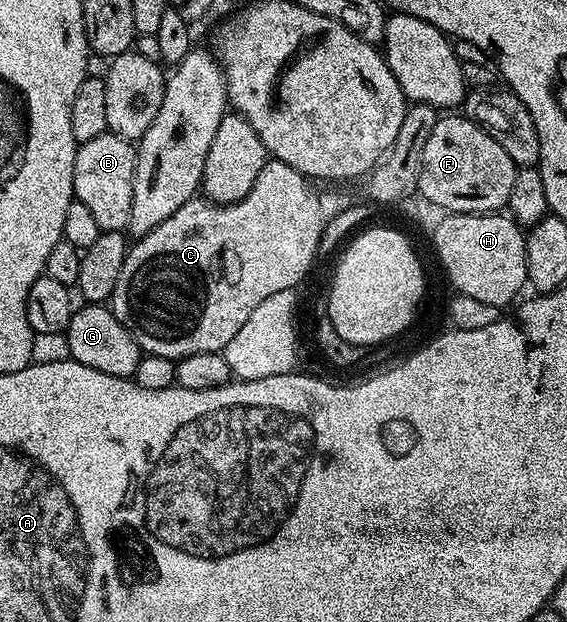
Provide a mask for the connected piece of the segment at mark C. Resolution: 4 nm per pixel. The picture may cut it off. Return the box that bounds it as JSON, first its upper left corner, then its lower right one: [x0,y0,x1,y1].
[110,160,326,360]

